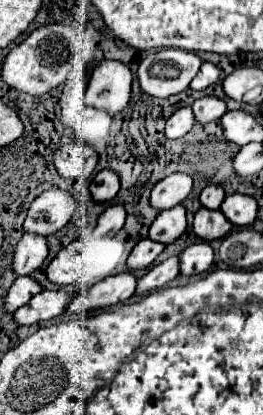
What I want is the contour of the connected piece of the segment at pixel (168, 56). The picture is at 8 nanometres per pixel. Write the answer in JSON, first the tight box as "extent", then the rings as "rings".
{"extent":[136,48,202,98],"rings":[[[166,48],[150,52],[140,62],[136,78],[142,92],[156,98],[168,98],[188,88],[200,70],[200,64],[202,60],[192,52]]]}

